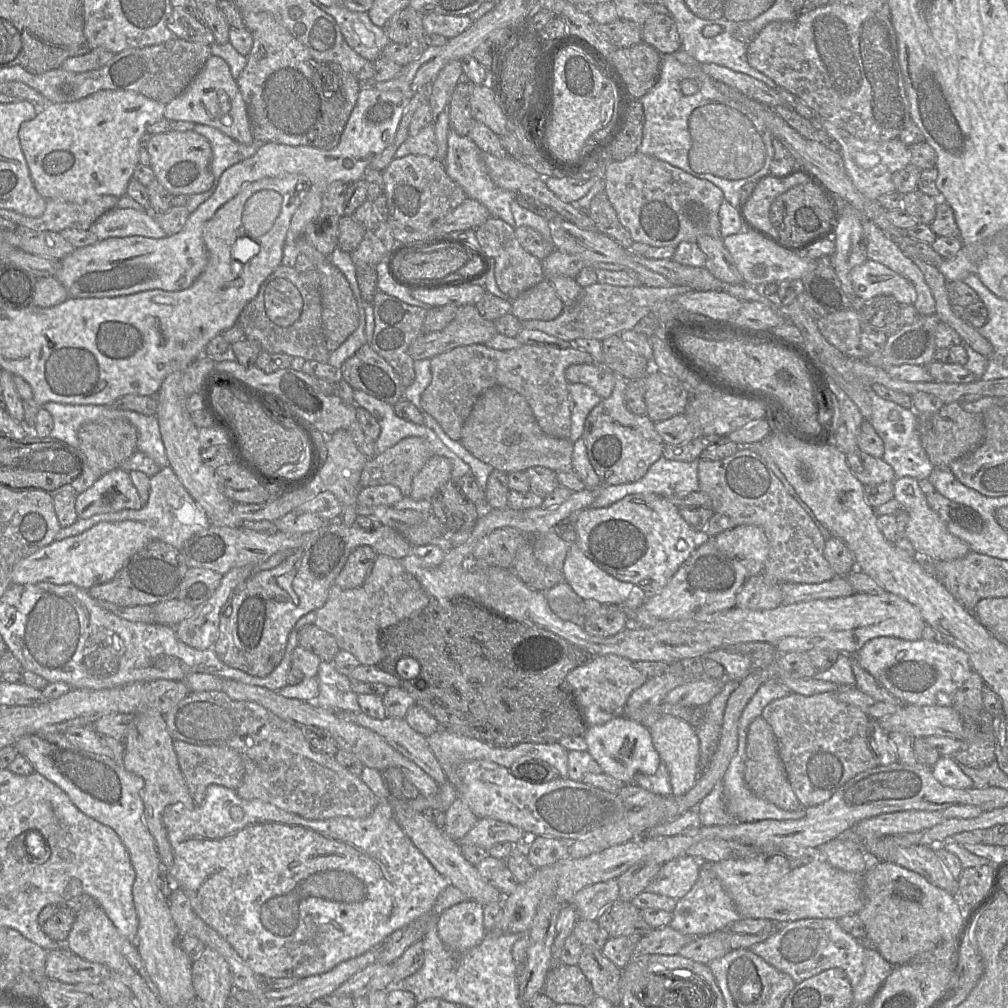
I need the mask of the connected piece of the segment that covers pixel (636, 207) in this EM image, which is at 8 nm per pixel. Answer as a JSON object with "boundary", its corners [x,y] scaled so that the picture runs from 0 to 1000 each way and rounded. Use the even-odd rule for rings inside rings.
{"boundary":[[[632,150],[618,160],[605,160],[600,173],[600,191],[603,194],[616,222],[625,230],[629,240],[640,241],[649,245],[660,245],[672,243],[677,239],[690,240],[694,233],[714,234],[713,205],[718,198],[716,188],[700,178],[693,178],[679,169],[669,166],[662,161],[640,154]]]}

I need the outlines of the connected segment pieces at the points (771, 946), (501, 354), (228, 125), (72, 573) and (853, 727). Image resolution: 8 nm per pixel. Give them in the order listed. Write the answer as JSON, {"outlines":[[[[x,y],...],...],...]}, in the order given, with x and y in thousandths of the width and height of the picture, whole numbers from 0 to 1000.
{"outlines":[[[[795,912],[773,918],[773,923],[760,933],[743,940],[769,961],[783,967],[792,976],[823,960],[835,961],[845,978],[846,996],[860,998],[868,989],[886,958],[864,938],[859,938],[838,924],[827,912]]],[[[481,341],[455,343],[427,356],[429,376],[418,393],[418,402],[450,438],[456,438],[458,424],[464,415],[473,395],[484,385],[498,382],[517,391],[527,404],[536,426],[551,435],[564,436],[566,430],[566,395],[563,388],[562,366],[569,361],[587,361],[588,354],[581,348],[570,344],[556,346],[552,344],[517,342],[506,347],[493,347]]],[[[209,55],[188,85],[164,104],[163,117],[206,124],[240,143],[252,140],[244,104],[234,78],[231,77],[226,63],[217,56]]],[[[131,516],[119,518],[99,518],[84,528],[54,537],[19,556],[12,563],[12,579],[37,579],[49,577],[57,580],[73,579],[84,585],[108,577],[129,554],[155,536],[157,525],[148,519]]],[[[824,686],[804,690],[785,687],[760,699],[755,708],[767,724],[782,775],[791,793],[800,802],[820,795],[842,773],[871,759],[861,742],[863,712],[851,701],[834,696],[830,689],[831,687]]]]}

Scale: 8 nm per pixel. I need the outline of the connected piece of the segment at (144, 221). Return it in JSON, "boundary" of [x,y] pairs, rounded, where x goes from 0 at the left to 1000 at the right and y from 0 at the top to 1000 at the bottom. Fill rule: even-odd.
{"boundary":[[[114,205],[100,213],[88,226],[98,238],[111,235],[142,234],[162,236],[165,234],[153,213],[146,208]]]}

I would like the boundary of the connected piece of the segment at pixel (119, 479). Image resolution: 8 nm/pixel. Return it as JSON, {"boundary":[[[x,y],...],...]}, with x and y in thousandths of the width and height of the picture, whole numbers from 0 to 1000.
{"boundary":[[[119,464],[105,469],[89,484],[76,490],[74,498],[77,515],[122,505],[138,506],[141,503],[142,499],[128,468]]]}

